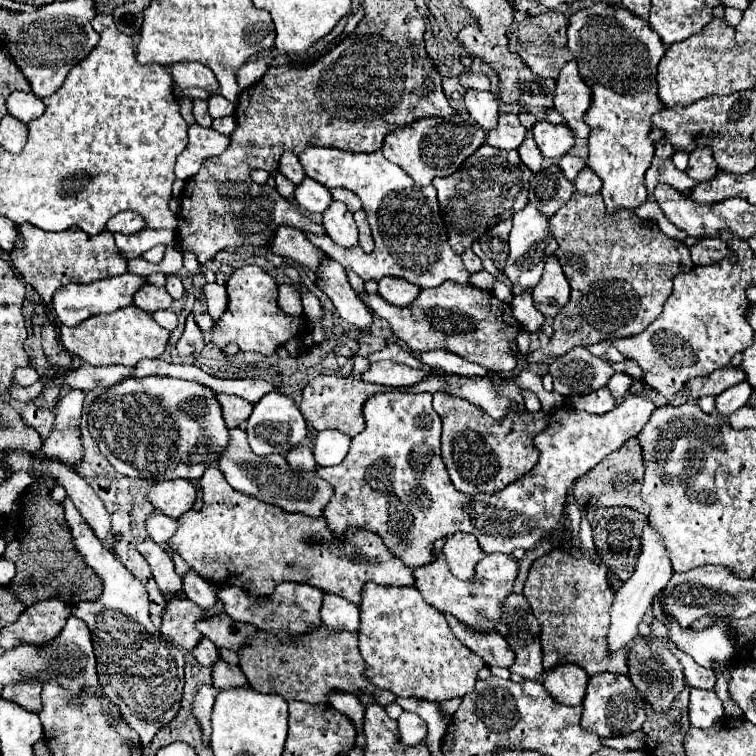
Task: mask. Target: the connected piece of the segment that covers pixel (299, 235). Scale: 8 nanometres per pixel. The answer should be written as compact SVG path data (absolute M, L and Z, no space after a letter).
M280 225L276 227L272 241L266 247L270 253L280 255L280 257L288 257L300 265L310 267L314 273L318 271L320 259L324 259L324 251L314 247L306 235L294 227L288 225Z

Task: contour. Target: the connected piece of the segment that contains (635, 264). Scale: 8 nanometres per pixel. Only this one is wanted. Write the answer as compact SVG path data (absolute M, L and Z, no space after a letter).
M574 191L572 199L556 215L550 217L550 227L552 235L556 235L556 241L560 243L556 257L572 287L568 305L562 307L560 315L554 317L554 337L548 345L548 353L552 357L560 357L578 345L588 347L604 339L622 339L644 331L662 313L662 307L672 291L674 275L694 267L690 261L690 251L684 243L666 237L656 221L640 219L630 209L618 209L616 213L608 215L600 193L580 195Z

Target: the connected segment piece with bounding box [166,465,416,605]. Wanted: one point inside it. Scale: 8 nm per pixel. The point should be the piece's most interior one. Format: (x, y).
(234, 541)

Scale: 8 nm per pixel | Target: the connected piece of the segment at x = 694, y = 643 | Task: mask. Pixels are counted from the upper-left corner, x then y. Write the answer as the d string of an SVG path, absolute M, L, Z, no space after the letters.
M658 595L658 597L654 597L654 603L652 603L652 617L668 627L668 631L670 631L668 637L670 637L670 641L674 641L678 645L678 649L688 653L702 667L708 667L714 671L730 667L730 661L736 655L736 649L728 635L726 621L712 623L712 627L698 631L692 627L682 627L678 621L674 621L662 609L664 609L664 603L660 603L660 595Z

